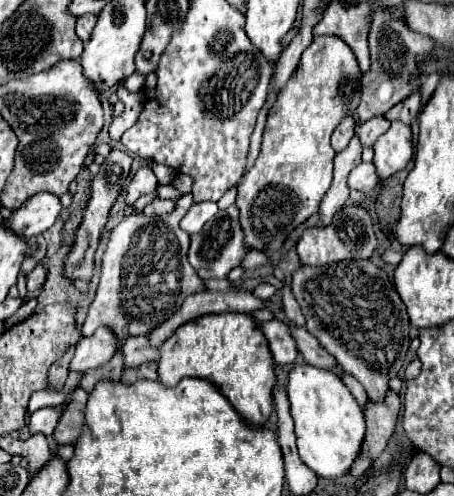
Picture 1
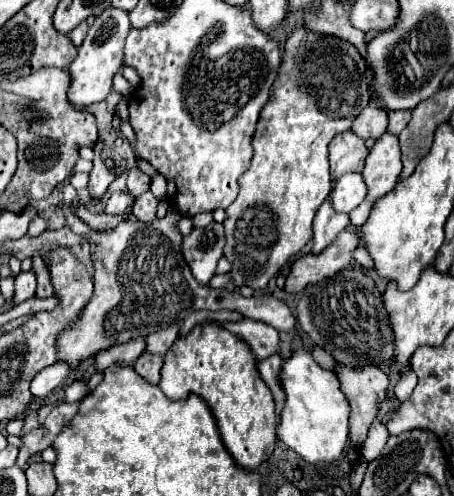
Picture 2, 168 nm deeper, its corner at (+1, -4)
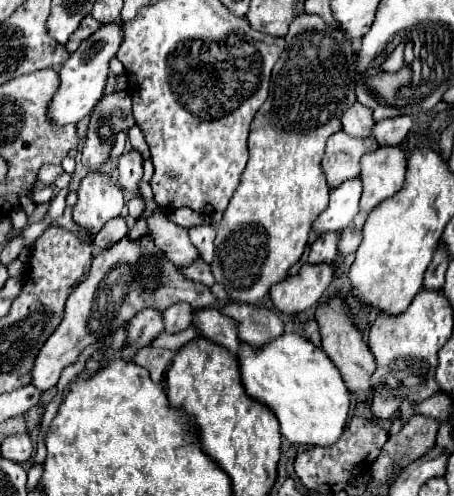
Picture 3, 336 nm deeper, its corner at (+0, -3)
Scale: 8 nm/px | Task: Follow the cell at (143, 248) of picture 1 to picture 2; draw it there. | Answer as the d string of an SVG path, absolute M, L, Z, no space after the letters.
M70 184L63 188L65 226L74 233L89 236L94 261L94 293L80 317L76 317L76 321L68 325L68 329L62 329L60 337L56 337L58 363L68 363L76 369L82 361L110 345L126 343L140 333L150 335L162 327L180 325L186 315L198 309L232 309L240 311L244 317L264 321L278 331L294 329L296 319L286 303L268 297L246 299L238 291L212 289L208 285L200 285L192 277L180 251L182 235L176 229L180 213L174 205L170 205L164 219L154 219L152 223L122 221L112 233L98 233L73 216L70 205L76 196L77 192Z

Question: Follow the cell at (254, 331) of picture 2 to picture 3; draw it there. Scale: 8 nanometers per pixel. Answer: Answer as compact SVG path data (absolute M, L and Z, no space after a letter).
M203 308L193 314L193 324L199 328L201 336L225 346L229 352L241 350L241 338L239 338L239 324L237 320L229 320L229 316L221 314L215 308Z

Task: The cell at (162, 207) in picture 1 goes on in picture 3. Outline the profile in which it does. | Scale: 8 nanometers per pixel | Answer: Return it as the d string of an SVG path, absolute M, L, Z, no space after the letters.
M133 196L133 198L129 200L127 208L129 208L129 216L131 216L131 218L139 218L139 216L143 214L143 210L145 210L145 200L143 200L141 196Z

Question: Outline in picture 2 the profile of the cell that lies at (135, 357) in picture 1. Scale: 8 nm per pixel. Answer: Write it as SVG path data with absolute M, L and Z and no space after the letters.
M170 325L168 329L160 329L152 335L148 335L146 351L154 353L154 355L164 355L176 339L178 339L178 325Z

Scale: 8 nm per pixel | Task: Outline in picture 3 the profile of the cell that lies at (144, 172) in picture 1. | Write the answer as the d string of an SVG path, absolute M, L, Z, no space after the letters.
M131 150L119 158L119 186L127 186L127 192L139 192L143 176L143 158L137 150Z

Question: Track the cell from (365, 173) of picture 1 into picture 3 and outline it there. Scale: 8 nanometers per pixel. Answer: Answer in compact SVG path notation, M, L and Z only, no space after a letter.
M359 178L345 180L339 188L333 188L329 208L325 208L325 212L321 212L321 216L313 224L311 242L321 232L347 228L357 214L359 198L361 198L361 180Z

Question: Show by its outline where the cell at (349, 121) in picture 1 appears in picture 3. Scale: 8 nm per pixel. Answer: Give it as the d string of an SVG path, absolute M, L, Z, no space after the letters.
M343 130L335 132L327 140L327 150L323 156L323 172L327 176L329 188L337 188L341 182L359 176L359 160L363 154L375 150L379 144L373 136L351 138Z

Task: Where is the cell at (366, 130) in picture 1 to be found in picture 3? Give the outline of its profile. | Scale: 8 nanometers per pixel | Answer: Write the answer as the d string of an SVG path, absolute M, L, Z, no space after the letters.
M355 102L353 108L349 108L343 114L343 132L355 138L367 138L373 132L375 120L373 120L373 112L371 108L365 108L363 104Z

